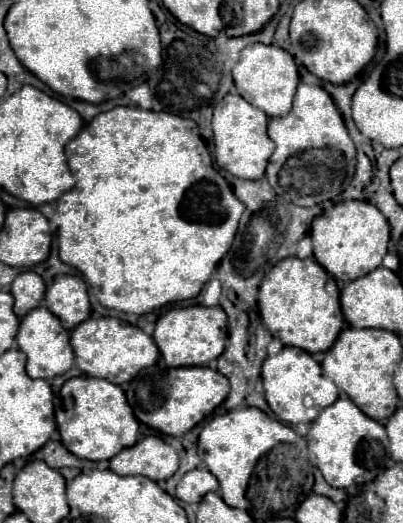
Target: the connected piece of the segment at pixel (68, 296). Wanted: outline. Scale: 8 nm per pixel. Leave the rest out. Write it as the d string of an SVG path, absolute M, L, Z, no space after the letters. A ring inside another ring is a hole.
M75 275L57 277L45 291L45 305L69 327L85 321L91 313L85 281Z

